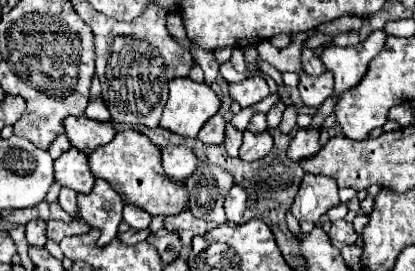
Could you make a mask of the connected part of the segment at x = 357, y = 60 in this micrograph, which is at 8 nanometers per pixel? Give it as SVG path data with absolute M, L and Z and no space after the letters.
M376 30L364 42L360 42L358 46L352 46L352 48L328 46L328 48L324 48L324 52L320 54L320 60L326 66L326 70L334 74L334 94L314 114L312 124L310 124L312 128L320 130L324 120L333 113L338 98L346 90L360 84L360 80L366 74L368 62L384 48L387 36L388 34L384 30Z

